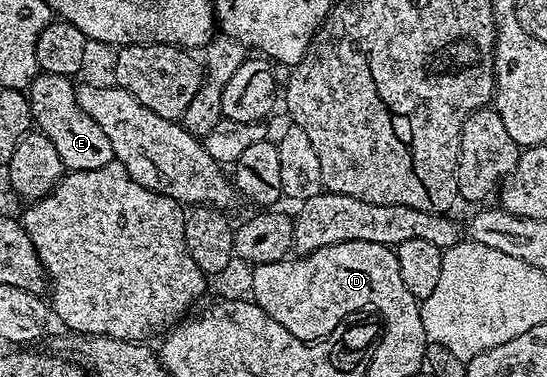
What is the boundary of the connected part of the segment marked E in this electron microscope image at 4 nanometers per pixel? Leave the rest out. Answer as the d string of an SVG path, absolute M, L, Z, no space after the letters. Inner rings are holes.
M40 72L28 85L26 95L35 127L54 142L54 150L58 150L58 158L62 158L65 169L73 172L98 170L98 166L113 163L110 138L106 138L102 126L98 126L82 106L78 106L76 84L69 77Z

